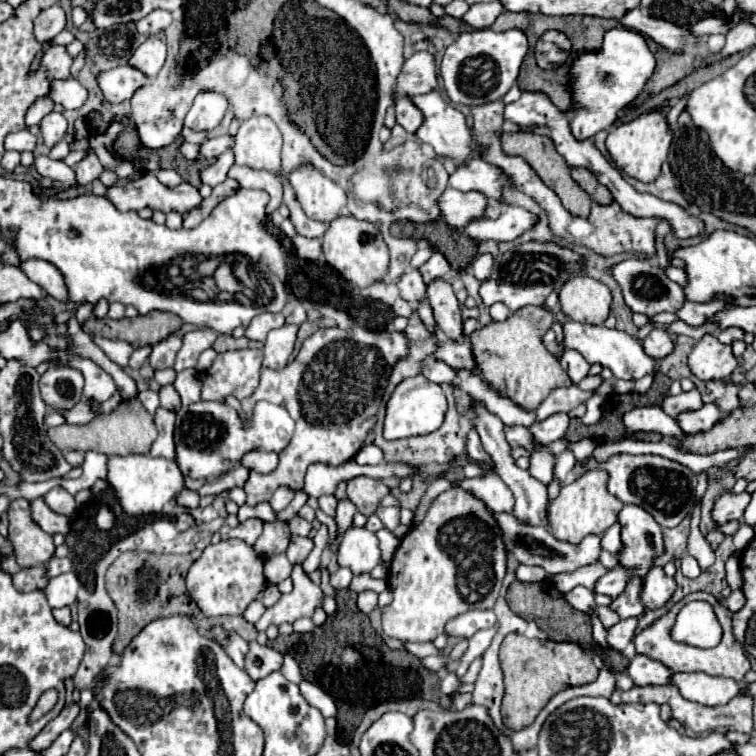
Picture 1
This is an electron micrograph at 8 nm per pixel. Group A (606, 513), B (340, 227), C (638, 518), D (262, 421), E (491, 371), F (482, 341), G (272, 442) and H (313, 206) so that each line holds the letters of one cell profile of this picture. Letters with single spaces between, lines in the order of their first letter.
A
B
C
D G
E F
H

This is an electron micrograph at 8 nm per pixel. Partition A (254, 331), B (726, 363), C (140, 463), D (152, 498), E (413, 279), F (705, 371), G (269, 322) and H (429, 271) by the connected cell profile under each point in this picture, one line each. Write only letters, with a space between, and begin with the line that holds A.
A G
B F
C D
E
H

